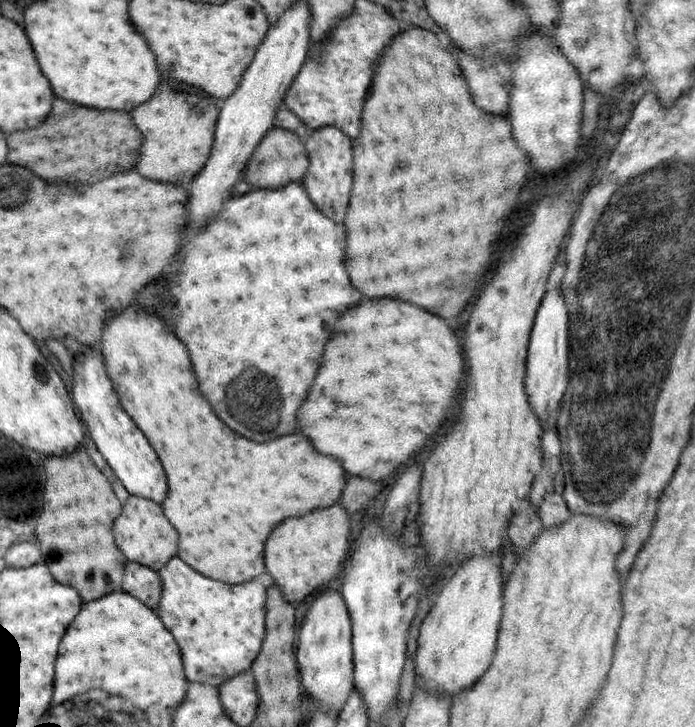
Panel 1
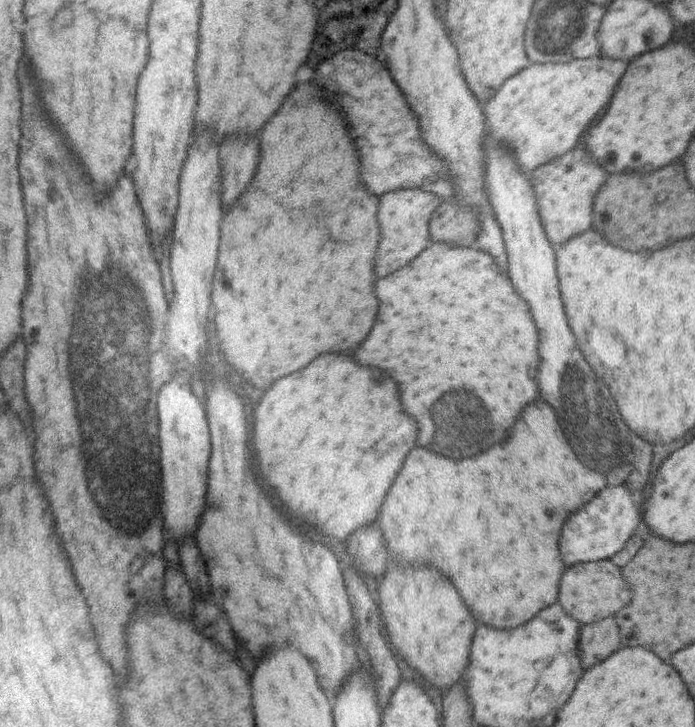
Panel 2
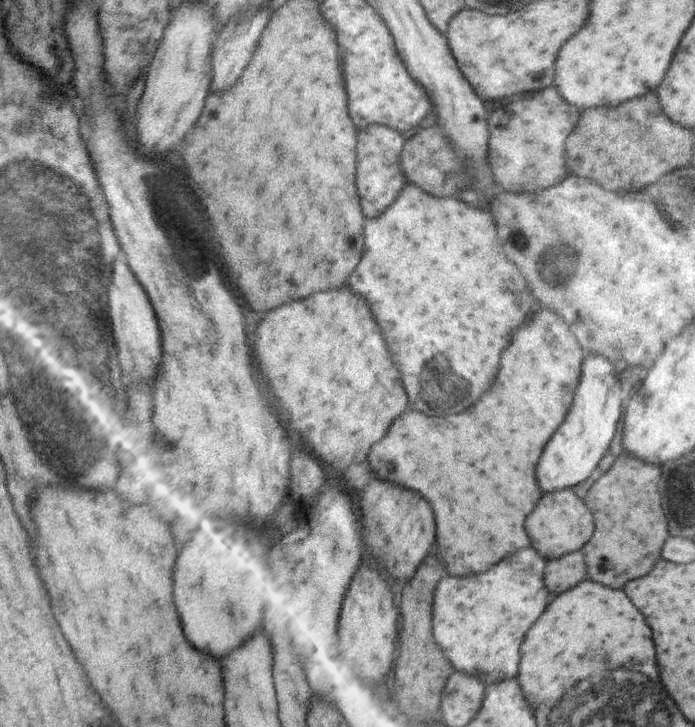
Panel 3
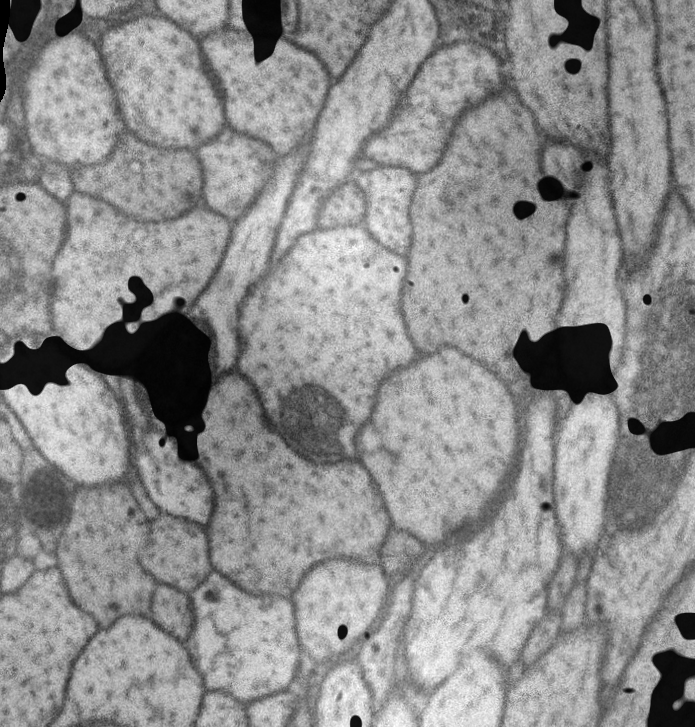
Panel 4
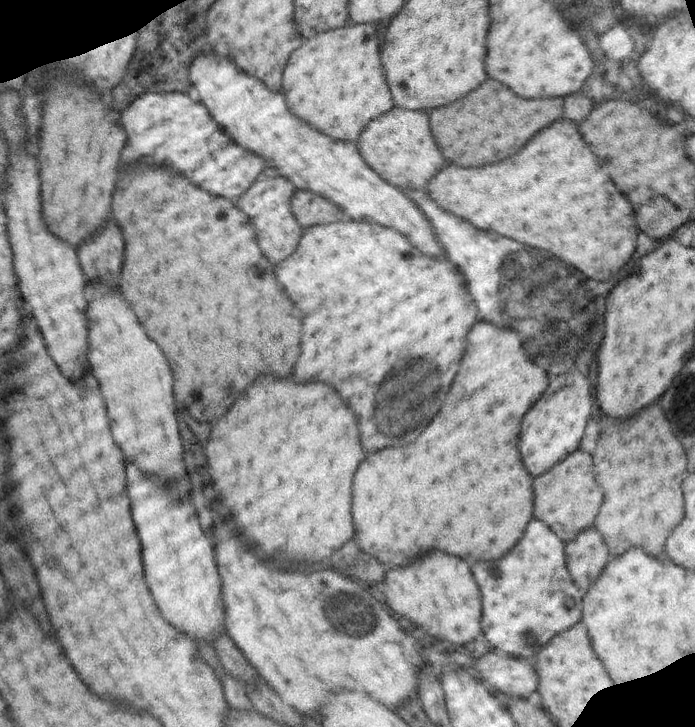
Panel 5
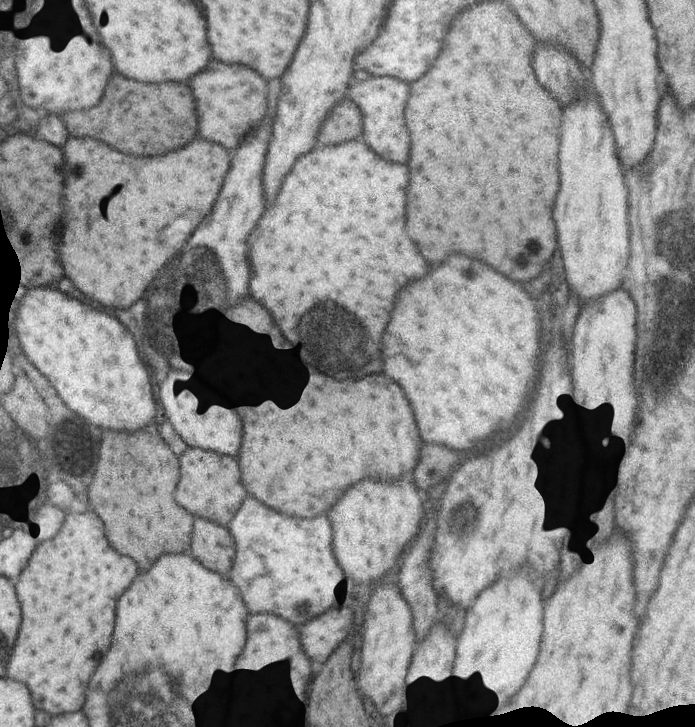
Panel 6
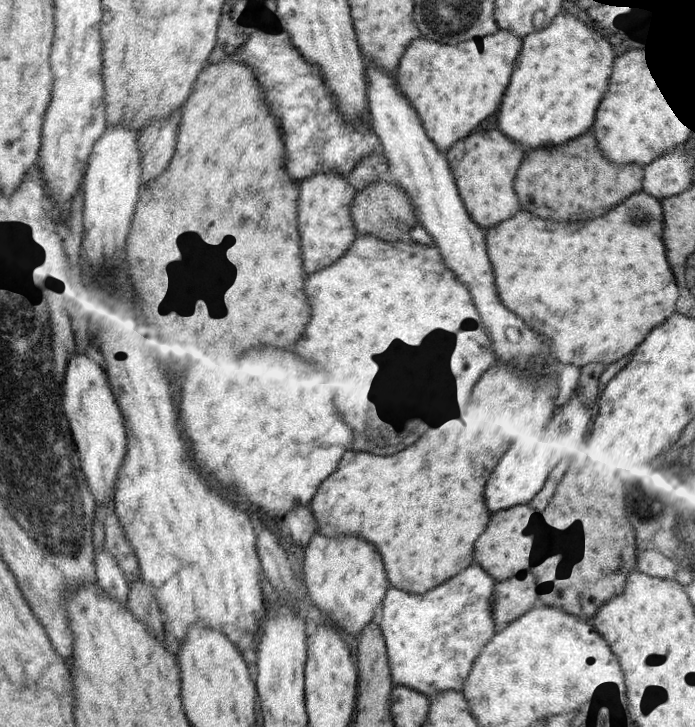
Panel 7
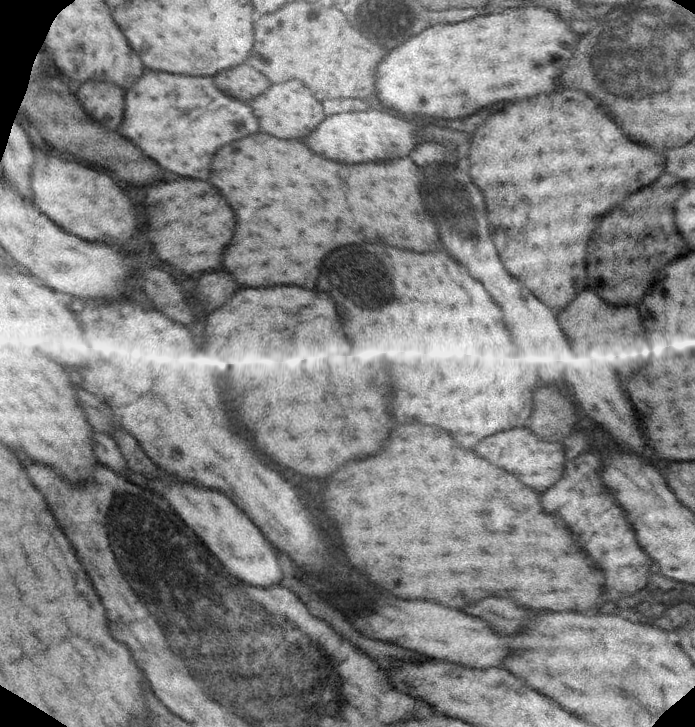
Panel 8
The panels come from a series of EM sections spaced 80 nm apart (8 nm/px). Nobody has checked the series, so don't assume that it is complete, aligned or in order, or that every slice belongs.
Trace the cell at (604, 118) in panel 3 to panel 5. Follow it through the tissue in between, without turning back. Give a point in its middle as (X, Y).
(460, 127)

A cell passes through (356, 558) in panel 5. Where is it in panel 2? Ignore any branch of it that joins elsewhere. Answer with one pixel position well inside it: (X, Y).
(367, 550)

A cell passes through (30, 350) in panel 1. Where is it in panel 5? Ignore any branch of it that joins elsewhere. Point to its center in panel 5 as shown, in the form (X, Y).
(651, 316)

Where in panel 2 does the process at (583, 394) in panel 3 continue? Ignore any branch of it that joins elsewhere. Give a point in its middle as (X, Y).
(599, 530)

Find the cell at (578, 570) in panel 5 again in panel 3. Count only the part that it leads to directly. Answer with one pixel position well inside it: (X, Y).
(567, 571)

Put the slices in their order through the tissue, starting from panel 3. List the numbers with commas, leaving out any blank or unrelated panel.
3, 1, 7, 8, 2, 4, 6, 5

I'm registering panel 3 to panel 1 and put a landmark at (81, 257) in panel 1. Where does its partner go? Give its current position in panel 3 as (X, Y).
(599, 280)

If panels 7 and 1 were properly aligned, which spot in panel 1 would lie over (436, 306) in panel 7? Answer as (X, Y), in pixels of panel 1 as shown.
(231, 266)

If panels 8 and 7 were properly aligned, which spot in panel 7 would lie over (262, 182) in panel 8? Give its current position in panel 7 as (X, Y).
(415, 541)

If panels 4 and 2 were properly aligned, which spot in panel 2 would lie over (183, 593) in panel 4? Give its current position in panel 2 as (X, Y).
(585, 629)

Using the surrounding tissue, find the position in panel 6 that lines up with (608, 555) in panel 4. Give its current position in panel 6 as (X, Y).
(636, 437)

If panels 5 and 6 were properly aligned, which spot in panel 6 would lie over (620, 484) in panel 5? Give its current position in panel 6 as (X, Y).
(160, 497)

